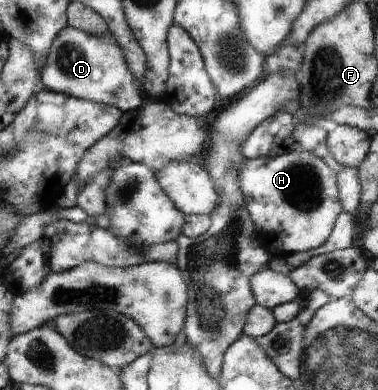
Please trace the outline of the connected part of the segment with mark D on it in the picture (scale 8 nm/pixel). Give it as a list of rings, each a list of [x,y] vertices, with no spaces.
[[[68,25],[56,36],[42,67],[43,85],[81,100],[116,106],[123,113],[138,110],[147,103],[140,81],[127,65],[123,49],[110,29],[103,36],[93,36]]]

